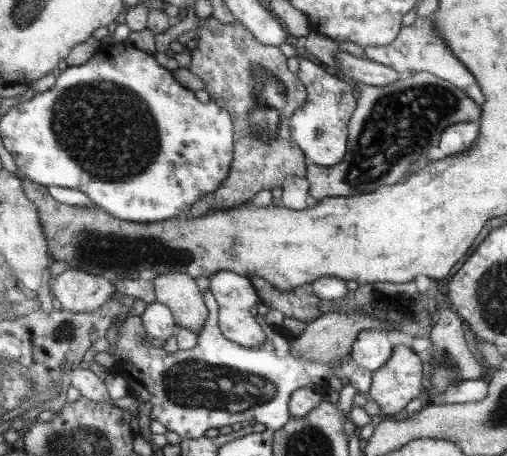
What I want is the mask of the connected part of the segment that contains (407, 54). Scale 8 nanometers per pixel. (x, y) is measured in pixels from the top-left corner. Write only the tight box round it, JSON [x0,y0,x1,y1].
[364,16,484,106]

